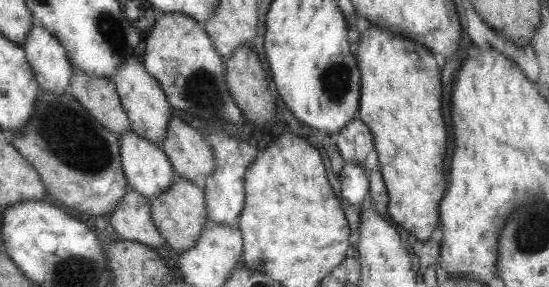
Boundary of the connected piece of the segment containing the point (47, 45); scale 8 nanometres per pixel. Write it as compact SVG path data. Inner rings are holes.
M34 23L21 47L40 90L66 93L71 82L72 66L63 45L42 25Z

